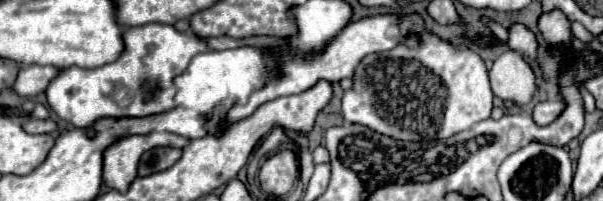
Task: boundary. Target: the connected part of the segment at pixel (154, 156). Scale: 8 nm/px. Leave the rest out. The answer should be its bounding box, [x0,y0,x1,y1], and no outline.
[139,148,181,176]

